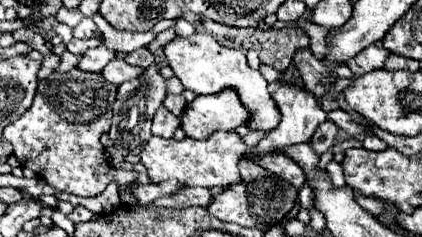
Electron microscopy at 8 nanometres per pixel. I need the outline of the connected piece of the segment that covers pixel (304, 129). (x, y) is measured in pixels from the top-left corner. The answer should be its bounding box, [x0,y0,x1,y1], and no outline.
[239,85,327,171]

